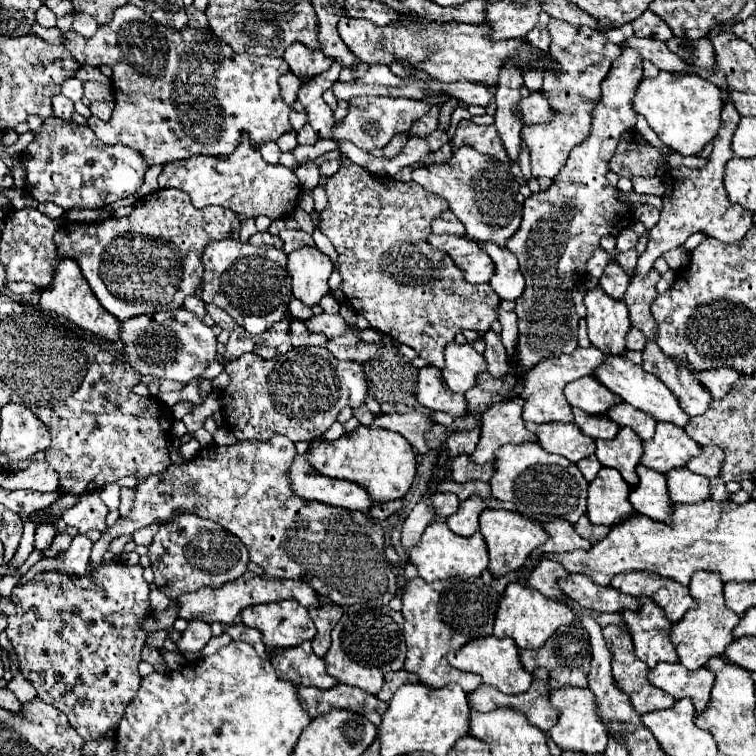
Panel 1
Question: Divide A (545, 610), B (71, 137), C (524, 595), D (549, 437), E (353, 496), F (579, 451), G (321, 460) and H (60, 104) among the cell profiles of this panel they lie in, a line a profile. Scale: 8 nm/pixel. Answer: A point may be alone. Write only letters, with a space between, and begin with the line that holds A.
A C
B
D F
E
G
H

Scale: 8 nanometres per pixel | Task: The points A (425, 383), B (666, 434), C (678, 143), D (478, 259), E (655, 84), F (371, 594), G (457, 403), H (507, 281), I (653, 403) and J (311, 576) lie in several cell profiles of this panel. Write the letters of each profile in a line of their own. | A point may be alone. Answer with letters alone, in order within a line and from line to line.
A G
B
C E
D
F J
H
I

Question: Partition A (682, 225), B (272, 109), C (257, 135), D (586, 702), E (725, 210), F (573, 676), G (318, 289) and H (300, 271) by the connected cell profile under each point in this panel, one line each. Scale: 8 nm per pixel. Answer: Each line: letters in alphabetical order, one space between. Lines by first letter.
A E
B C
D
F
G H

